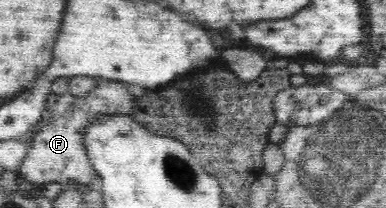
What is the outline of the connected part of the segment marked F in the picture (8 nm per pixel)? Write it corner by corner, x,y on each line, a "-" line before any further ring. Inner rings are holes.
118,81
94,86
84,98
72,96
68,92
60,96
51,93
46,100
46,106
52,112
52,118
44,120
39,128
26,138
28,150
26,158
18,167
20,179
39,186
56,182
75,184
80,188
97,177
83,143
84,132
90,122
112,114
134,117
141,110
141,102
132,100
132,94
124,90
124,86
118,84

